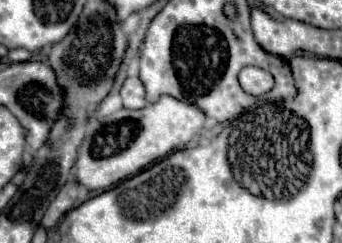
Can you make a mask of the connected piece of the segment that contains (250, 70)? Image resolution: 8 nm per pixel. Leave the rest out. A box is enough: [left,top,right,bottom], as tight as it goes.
[239,67,273,95]

